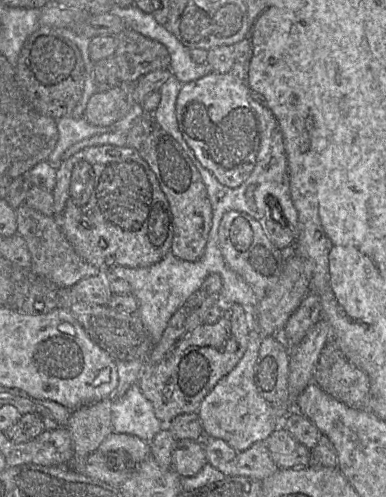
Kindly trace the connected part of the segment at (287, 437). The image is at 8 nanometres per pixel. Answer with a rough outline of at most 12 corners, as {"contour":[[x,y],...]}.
{"contour":[[281,426],[265,443],[279,469],[310,465],[311,451]]}

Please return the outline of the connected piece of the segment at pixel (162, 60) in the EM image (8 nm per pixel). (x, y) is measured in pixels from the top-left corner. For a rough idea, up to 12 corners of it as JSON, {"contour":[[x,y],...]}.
{"contour":[[130,28],[116,36],[119,78],[170,69],[167,48]]}

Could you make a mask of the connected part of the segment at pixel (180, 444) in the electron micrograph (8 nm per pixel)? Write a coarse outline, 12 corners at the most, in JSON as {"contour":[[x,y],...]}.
{"contour":[[177,440],[172,469],[196,475],[208,463],[201,440]]}

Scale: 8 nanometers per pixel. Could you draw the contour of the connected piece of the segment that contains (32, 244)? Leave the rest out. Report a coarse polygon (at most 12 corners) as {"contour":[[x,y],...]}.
{"contour":[[22,203],[17,233],[30,271],[71,288],[101,270],[74,250],[52,216]]}

